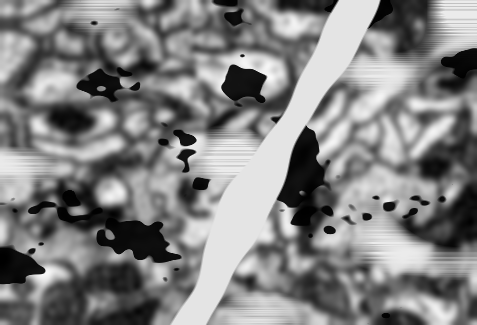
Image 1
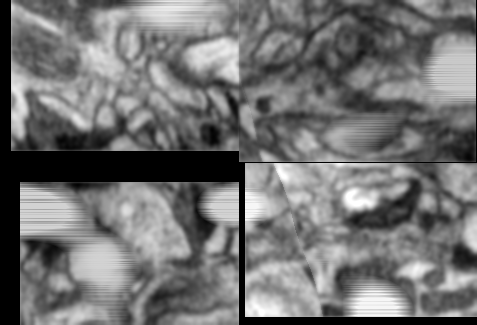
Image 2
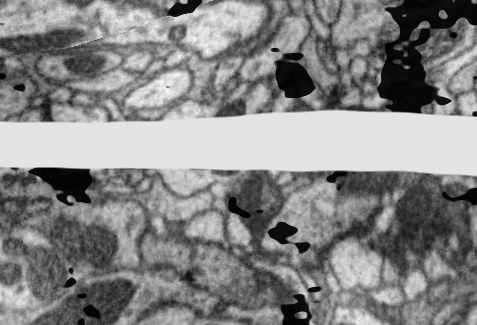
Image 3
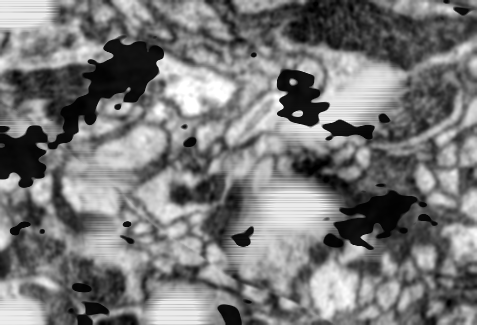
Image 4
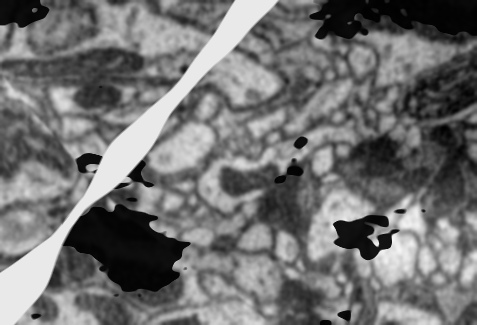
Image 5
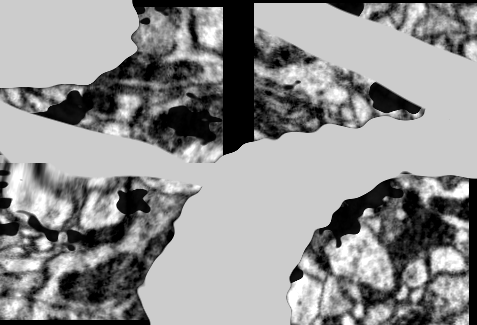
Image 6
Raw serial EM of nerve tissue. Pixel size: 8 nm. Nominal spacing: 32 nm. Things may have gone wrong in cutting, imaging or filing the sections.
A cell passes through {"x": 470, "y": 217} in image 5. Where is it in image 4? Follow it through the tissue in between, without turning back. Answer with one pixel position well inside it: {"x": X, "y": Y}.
{"x": 427, "y": 259}

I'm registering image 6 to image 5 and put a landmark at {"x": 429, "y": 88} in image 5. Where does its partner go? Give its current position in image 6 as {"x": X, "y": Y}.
{"x": 298, "y": 111}

